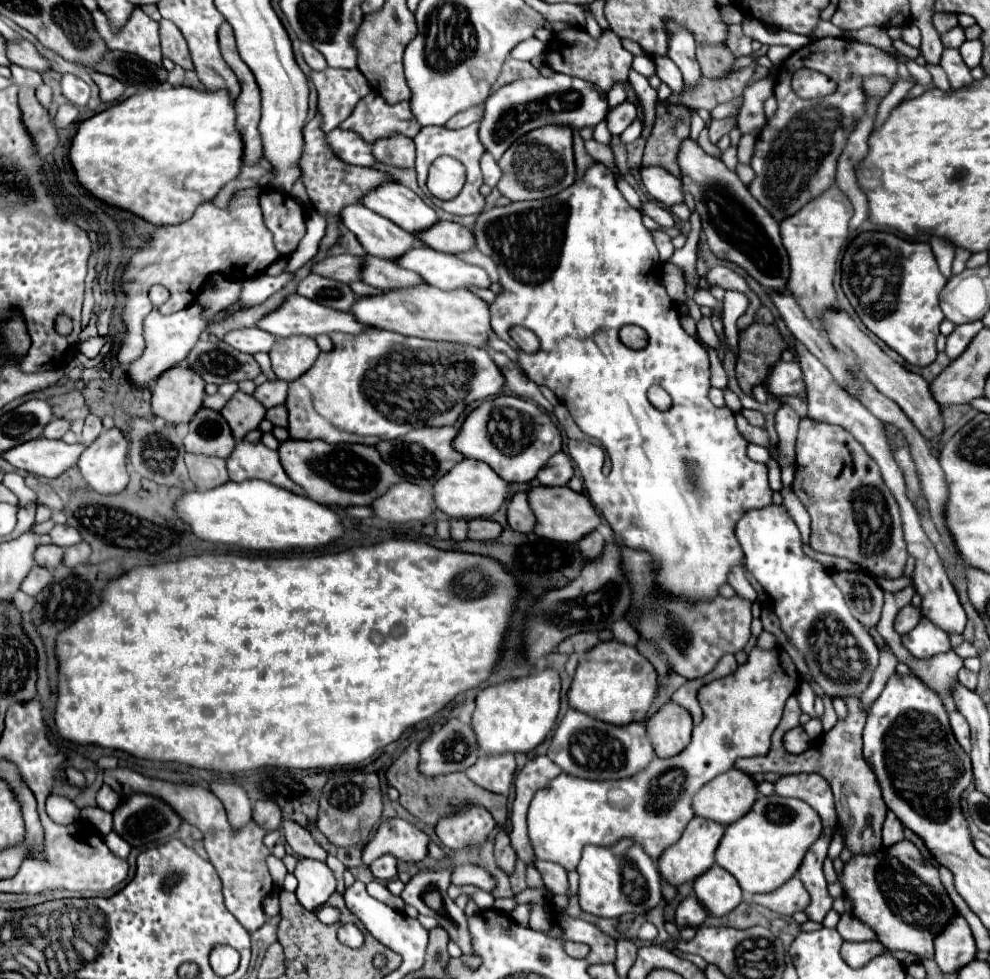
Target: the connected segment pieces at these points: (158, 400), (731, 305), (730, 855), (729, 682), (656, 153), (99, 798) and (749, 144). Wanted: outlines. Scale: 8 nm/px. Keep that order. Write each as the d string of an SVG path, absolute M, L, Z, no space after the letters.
M170 367L152 385L154 415L164 417L168 423L188 423L202 407L204 385L202 377L190 367Z
M726 291L724 295L724 331L726 331L726 341L732 347L732 351L738 351L738 329L736 329L736 319L748 309L750 301L746 299L744 293L740 291Z
M758 797L754 807L736 823L728 825L716 849L716 865L736 877L744 893L770 893L784 885L802 863L808 847L822 831L818 813L800 799Z
M754 647L748 653L748 661L740 665L734 671L734 675L716 679L698 691L698 701L704 709L704 719L700 725L694 727L692 743L680 755L672 759L656 757L646 771L642 771L640 775L632 779L622 779L622 781L588 781L588 779L578 779L578 777L560 773L548 787L540 789L534 795L528 809L528 837L530 837L536 859L560 863L566 871L572 871L576 869L580 861L584 845L608 847L608 845L614 845L618 839L634 837L636 843L640 843L656 861L666 847L670 847L672 843L680 839L688 821L694 817L692 795L704 783L732 769L734 761L740 757L766 755L770 751L770 735L780 723L786 699L796 691L798 685L800 685L800 677L798 677L796 665L792 663L786 651L782 651L780 647L774 647L768 651Z
M660 103L656 105L656 125L652 135L646 139L646 151L642 159L642 167L658 165L668 173L680 177L678 167L678 151L682 141L690 137L690 107L676 103Z
M102 785L102 789L96 795L96 805L104 811L114 811L118 803L120 803L120 795L110 785Z
M742 135L740 145L738 145L738 161L740 163L750 165L752 153L754 153L754 143L756 143L756 139L752 139L752 135Z

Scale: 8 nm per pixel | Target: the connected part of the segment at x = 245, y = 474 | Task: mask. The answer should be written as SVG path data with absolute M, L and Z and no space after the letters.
M240 441L234 453L226 459L228 473L232 481L246 481L246 479L262 479L274 483L286 491L294 491L304 495L304 489L298 487L284 471L278 459L278 451L272 451L260 443L246 443Z

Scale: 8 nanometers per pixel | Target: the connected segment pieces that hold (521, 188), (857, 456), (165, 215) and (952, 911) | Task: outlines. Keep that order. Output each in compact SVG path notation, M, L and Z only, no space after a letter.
M538 127L528 131L498 161L502 169L502 179L498 189L504 197L512 201L532 201L542 197L552 197L562 191L562 181L574 181L574 155L572 155L572 131L570 127Z
M802 419L796 439L796 475L792 491L812 519L810 547L818 553L846 557L884 579L902 577L908 559L898 503L886 487L878 465L844 429Z
M186 85L170 87L166 91L148 89L144 93L128 97L126 101L122 101L122 103L118 103L114 107L108 107L102 113L96 113L94 117L90 117L90 119L80 123L80 129L74 135L72 147L70 147L70 161L72 161L72 167L76 169L76 175L78 175L78 181L80 181L82 187L86 187L100 201L116 205L116 207L126 209L126 211L132 211L134 215L140 215L140 217L144 217L146 221L150 221L154 225L176 225L176 223L182 223L182 221L190 219L198 205L202 205L206 201L212 201L216 197L216 193L228 181L232 181L232 179L236 179L240 175L242 165L244 165L242 157L244 157L244 139L242 139L240 131L236 131L236 105L234 105L234 99L232 99L230 91L226 91L226 89L206 91L206 89L186 87Z
M906 839L874 855L852 857L844 865L842 883L854 903L852 913L876 931L886 949L918 955L920 961L934 957L934 935L958 913L940 881L938 867Z

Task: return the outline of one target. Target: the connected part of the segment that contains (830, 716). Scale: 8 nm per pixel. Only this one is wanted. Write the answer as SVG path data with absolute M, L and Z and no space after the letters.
M823 691L823 699L825 700L824 701L825 710L824 714L821 717L821 722L824 734L828 732L830 729L832 729L832 727L837 723L838 718L832 705L831 699L828 699L828 697L824 695L824 691Z

